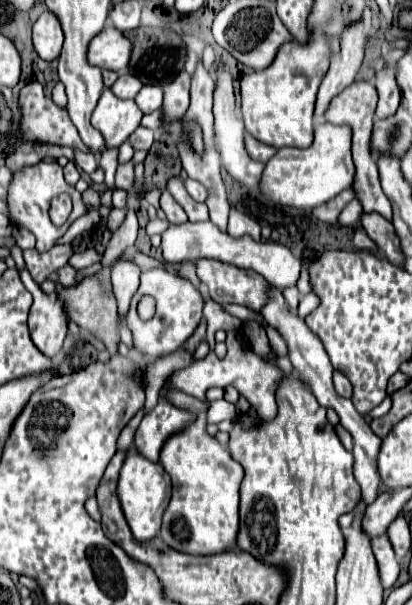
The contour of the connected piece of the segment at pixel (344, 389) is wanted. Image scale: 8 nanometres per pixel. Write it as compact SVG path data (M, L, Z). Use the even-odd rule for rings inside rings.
M334 371L334 387L336 387L336 393L350 399L352 397L352 383L340 373L340 371Z

